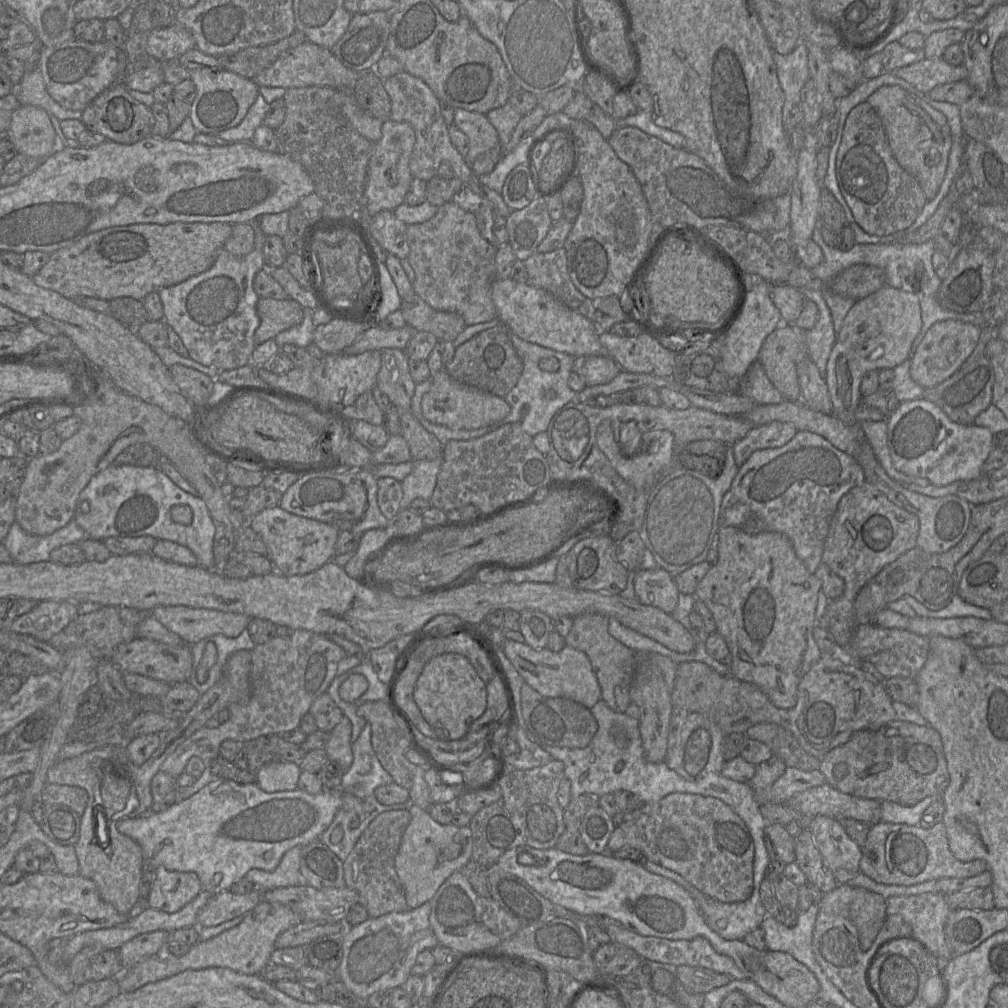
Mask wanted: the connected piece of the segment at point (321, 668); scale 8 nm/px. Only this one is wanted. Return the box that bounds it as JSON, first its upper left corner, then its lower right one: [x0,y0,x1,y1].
[160,630,347,779]

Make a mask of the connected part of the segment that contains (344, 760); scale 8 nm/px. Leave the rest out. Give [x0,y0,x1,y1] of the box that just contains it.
[325,716,353,773]

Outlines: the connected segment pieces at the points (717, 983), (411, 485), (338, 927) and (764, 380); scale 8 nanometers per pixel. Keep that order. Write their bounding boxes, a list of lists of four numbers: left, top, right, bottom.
[[677,965,731,994],[400,458,442,512],[275,920,352,949],[739,361,783,405]]

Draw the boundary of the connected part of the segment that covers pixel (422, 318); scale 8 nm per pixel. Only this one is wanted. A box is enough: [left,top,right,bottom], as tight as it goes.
[400,293,467,342]

